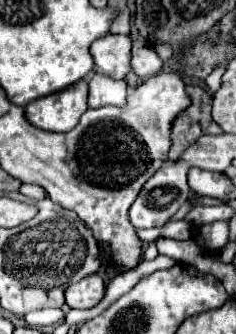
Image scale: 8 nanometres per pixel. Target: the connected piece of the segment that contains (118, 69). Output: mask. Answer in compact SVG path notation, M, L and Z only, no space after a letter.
M105 35L91 45L95 69L111 79L125 79L131 71L131 37Z

